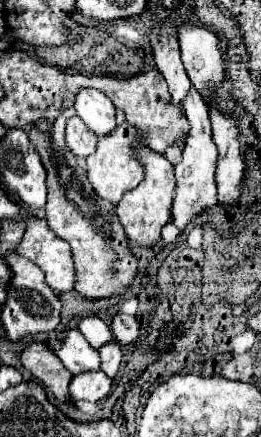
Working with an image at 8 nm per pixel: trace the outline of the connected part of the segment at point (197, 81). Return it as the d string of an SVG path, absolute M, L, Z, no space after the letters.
M184 25L178 39L182 49L182 63L192 85L204 99L210 99L212 91L224 79L224 61L218 49L216 33L198 25Z

